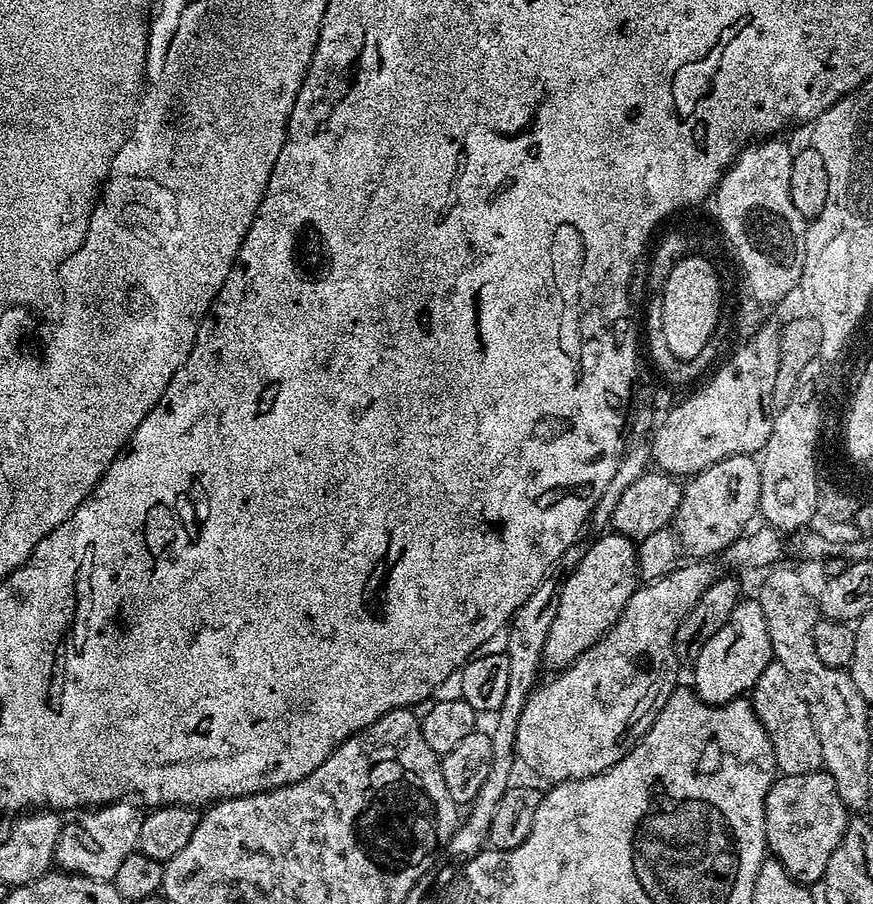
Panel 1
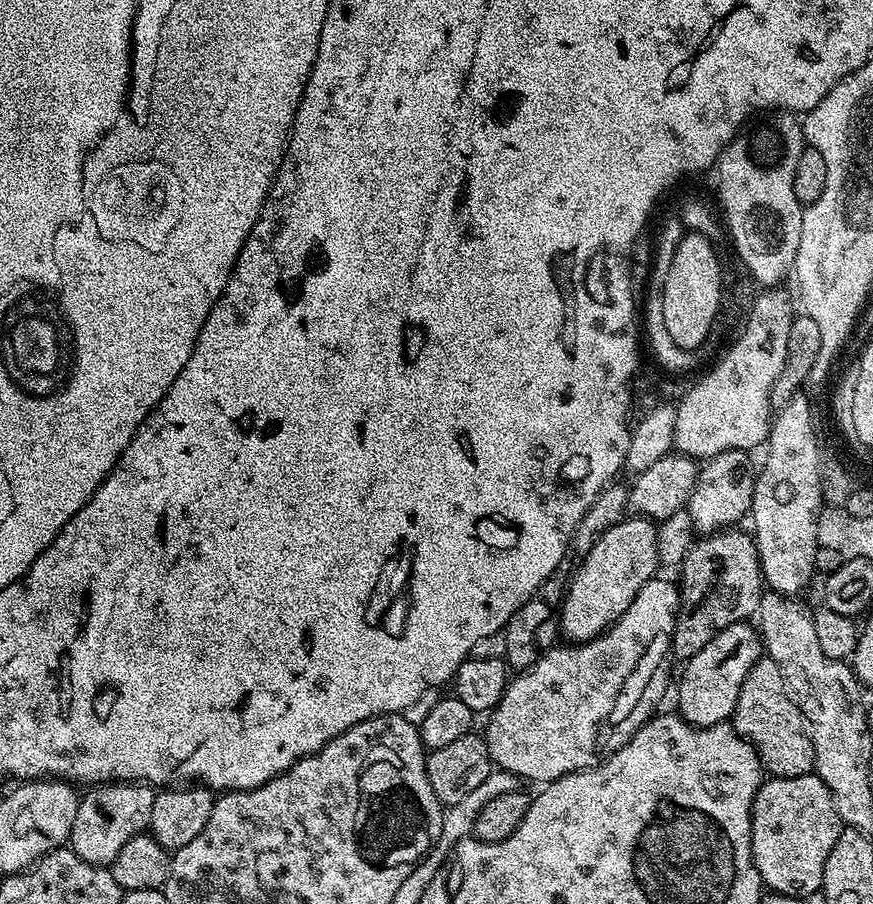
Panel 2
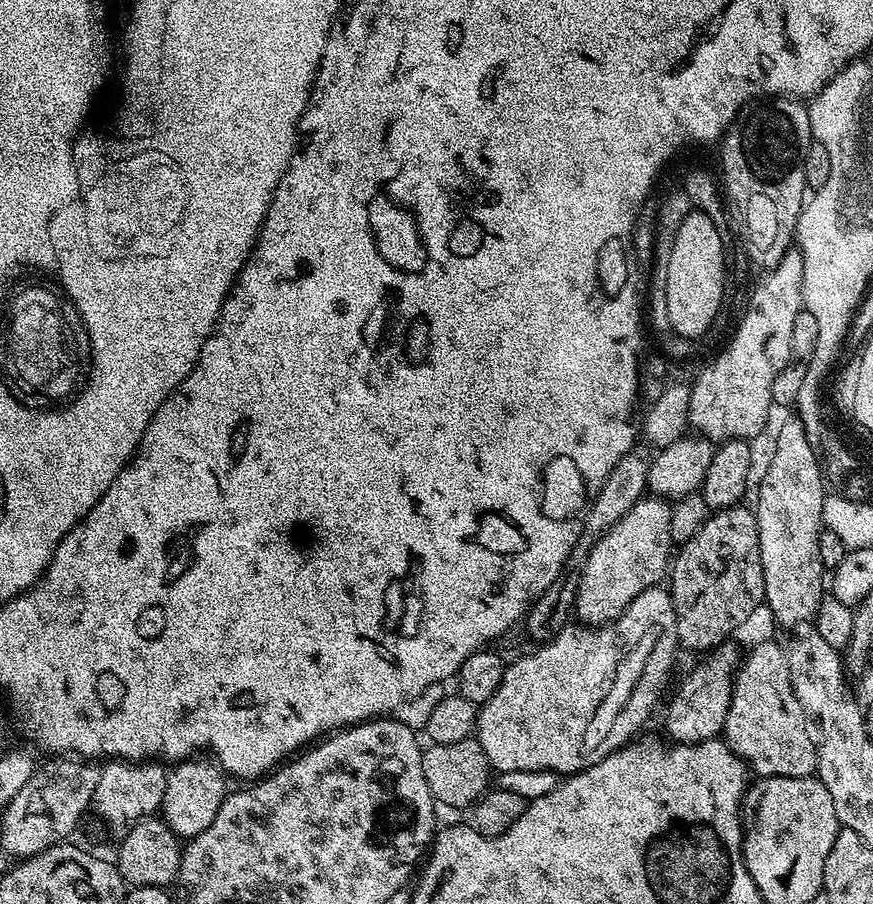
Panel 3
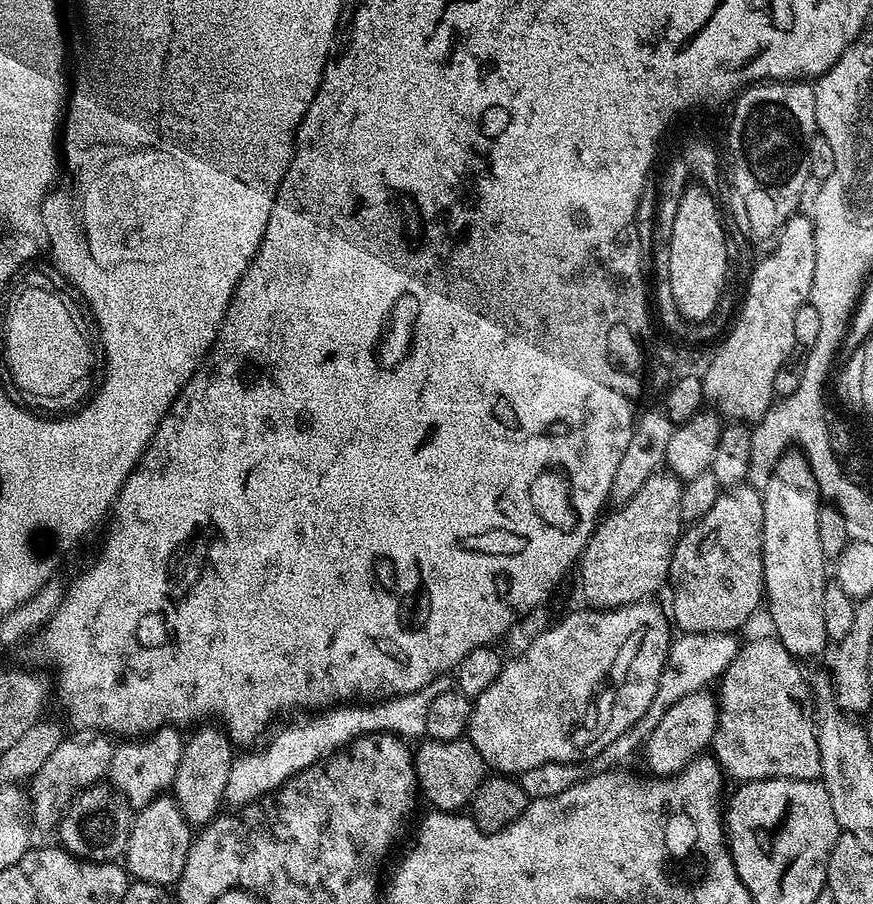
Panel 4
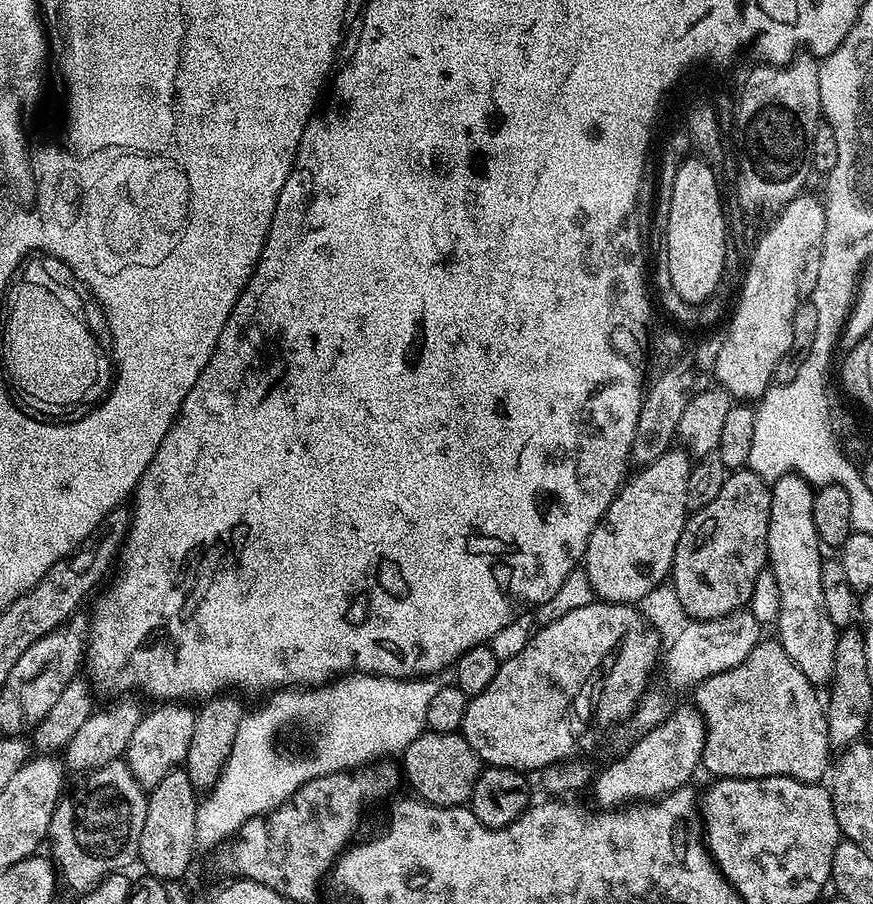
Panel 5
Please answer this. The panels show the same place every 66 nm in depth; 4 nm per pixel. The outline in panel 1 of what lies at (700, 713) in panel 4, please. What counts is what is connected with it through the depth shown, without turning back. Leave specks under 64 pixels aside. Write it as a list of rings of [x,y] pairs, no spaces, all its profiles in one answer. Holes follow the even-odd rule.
[[[741,599],[734,606],[722,630],[718,630],[718,634],[714,634],[714,638],[710,638],[706,646],[702,646],[702,654],[698,654],[691,669],[692,680],[696,683],[694,691],[706,704],[729,704],[753,688],[762,670],[766,670],[766,666],[773,663],[773,660],[770,634],[766,630],[766,620],[759,599]]]

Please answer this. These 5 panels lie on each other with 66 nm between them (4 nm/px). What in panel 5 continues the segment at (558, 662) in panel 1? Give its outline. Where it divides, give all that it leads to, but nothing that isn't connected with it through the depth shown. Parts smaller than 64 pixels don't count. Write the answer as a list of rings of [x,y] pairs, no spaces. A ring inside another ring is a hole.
[[[673,446],[660,458],[655,458],[636,470],[638,472],[633,471],[621,484],[620,491],[610,502],[606,514],[594,526],[582,561],[582,569],[588,575],[593,593],[601,601],[635,605],[669,579],[674,550],[678,546],[684,522],[690,515],[690,509],[686,506],[686,482],[690,478],[692,466],[689,453],[683,447]]]

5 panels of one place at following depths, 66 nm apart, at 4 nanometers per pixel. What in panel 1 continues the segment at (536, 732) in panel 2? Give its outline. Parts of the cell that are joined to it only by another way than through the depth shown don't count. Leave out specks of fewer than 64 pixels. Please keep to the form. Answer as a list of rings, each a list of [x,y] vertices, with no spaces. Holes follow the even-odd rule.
[[[710,562],[688,563],[692,564],[686,565],[685,568],[683,566],[677,566],[661,580],[653,580],[645,583],[643,586],[637,587],[630,598],[630,602],[626,602],[626,606],[622,610],[622,614],[614,627],[598,643],[590,646],[590,650],[583,652],[569,668],[557,671],[553,675],[556,677],[549,684],[542,685],[543,683],[541,683],[532,692],[531,696],[528,697],[517,726],[514,756],[519,763],[521,760],[530,771],[537,772],[544,780],[549,780],[547,782],[549,785],[567,784],[570,780],[585,780],[591,776],[602,774],[607,768],[617,764],[648,733],[648,727],[655,722],[657,714],[662,710],[662,706],[672,696],[674,691],[674,683],[672,684],[672,664],[674,665],[672,643],[674,642],[674,634],[678,630],[680,619],[696,605],[704,589],[710,587],[713,580],[717,579],[718,576],[718,572],[715,572]]]

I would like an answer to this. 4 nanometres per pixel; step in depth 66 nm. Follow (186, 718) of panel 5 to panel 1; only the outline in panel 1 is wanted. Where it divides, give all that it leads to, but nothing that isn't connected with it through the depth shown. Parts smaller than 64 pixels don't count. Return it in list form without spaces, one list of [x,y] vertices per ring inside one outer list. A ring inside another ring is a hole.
[[[117,802],[97,806],[77,815],[80,817],[76,824],[69,823],[56,843],[55,867],[59,871],[77,876],[115,881],[118,866],[122,866],[122,862],[126,862],[126,858],[137,851],[138,834],[144,821],[139,810],[141,811],[135,803]]]

